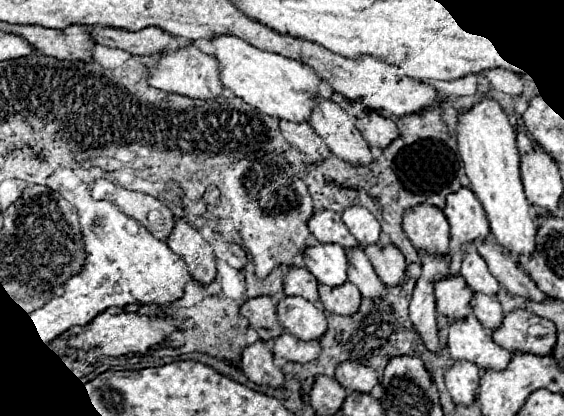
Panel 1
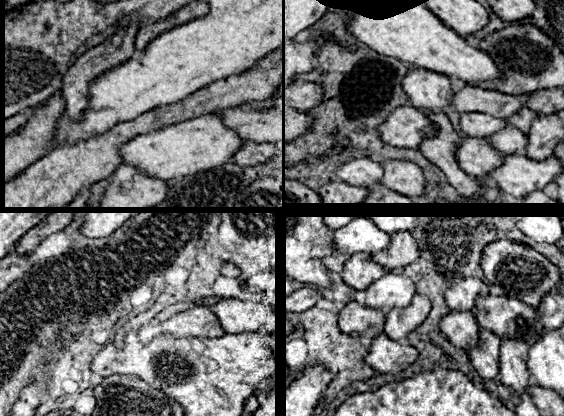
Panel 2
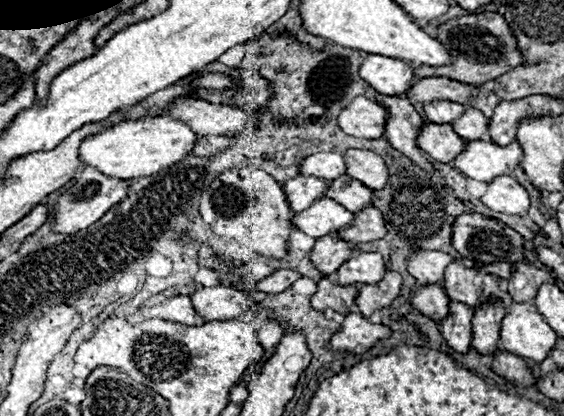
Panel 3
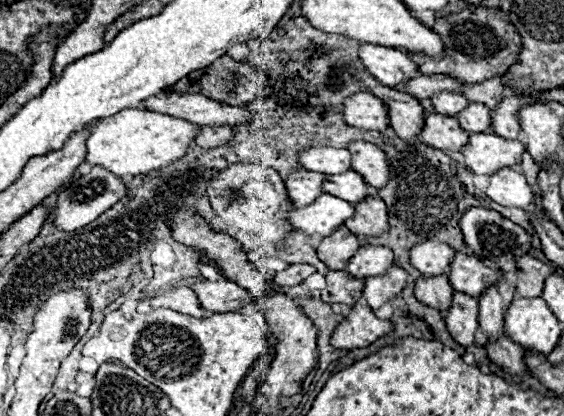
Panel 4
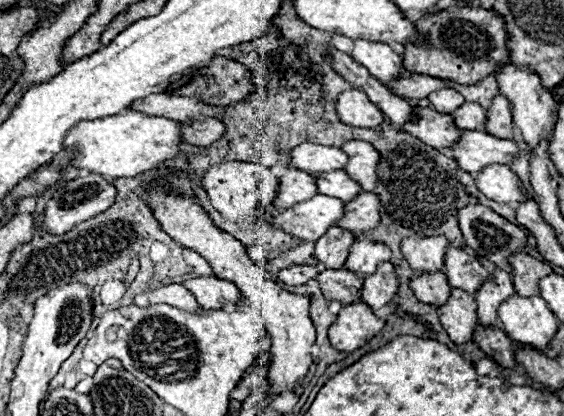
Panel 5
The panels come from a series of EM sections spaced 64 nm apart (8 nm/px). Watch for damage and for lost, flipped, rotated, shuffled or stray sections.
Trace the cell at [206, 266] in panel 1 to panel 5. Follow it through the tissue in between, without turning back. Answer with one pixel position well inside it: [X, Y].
[213, 294]

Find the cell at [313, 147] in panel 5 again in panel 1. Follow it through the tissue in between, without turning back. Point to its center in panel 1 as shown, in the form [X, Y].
[363, 227]

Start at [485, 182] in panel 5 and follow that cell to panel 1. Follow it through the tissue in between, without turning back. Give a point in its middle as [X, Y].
[462, 381]

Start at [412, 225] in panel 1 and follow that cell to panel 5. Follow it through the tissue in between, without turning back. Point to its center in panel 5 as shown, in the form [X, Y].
[354, 109]

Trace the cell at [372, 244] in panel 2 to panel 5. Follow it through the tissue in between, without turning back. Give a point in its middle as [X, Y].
[308, 221]

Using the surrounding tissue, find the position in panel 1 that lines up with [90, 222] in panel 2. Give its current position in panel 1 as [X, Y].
[145, 64]

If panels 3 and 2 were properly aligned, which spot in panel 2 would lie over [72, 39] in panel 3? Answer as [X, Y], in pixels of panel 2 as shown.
[108, 40]

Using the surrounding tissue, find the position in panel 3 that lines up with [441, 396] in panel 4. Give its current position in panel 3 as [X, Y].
[431, 401]

